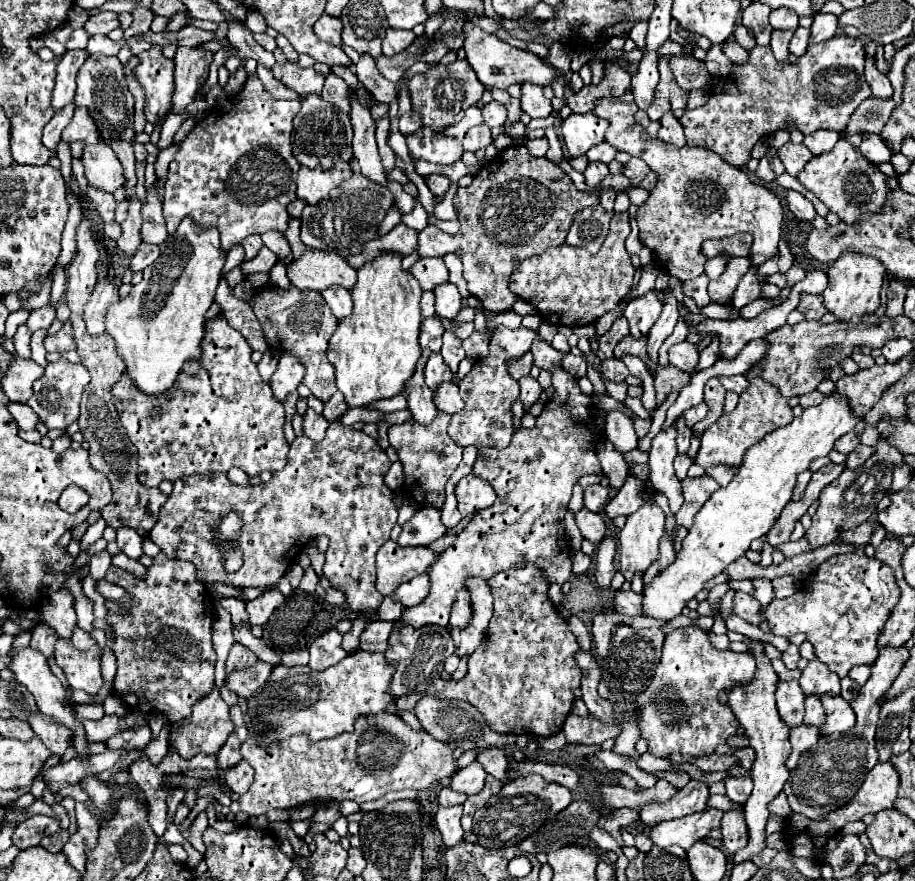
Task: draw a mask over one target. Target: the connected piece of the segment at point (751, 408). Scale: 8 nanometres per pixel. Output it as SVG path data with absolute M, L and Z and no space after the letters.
M756 362L748 372L748 388L740 394L740 402L730 414L722 414L720 420L716 420L712 426L708 426L702 434L700 450L694 458L694 464L702 466L704 470L716 466L716 464L728 464L732 468L740 468L744 452L754 446L758 440L762 440L768 432L786 426L792 422L792 408L788 406L788 398L784 398L774 384L768 384L760 380L760 362Z

